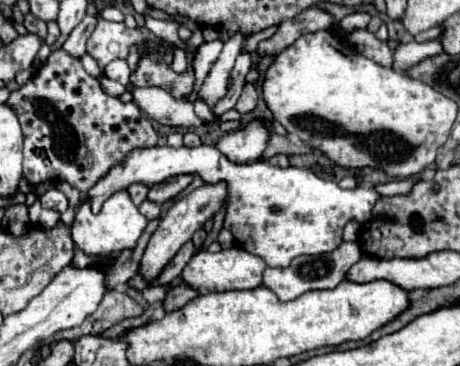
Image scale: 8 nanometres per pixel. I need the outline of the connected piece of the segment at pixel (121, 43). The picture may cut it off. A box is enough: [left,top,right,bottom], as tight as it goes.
[88,16,154,68]

